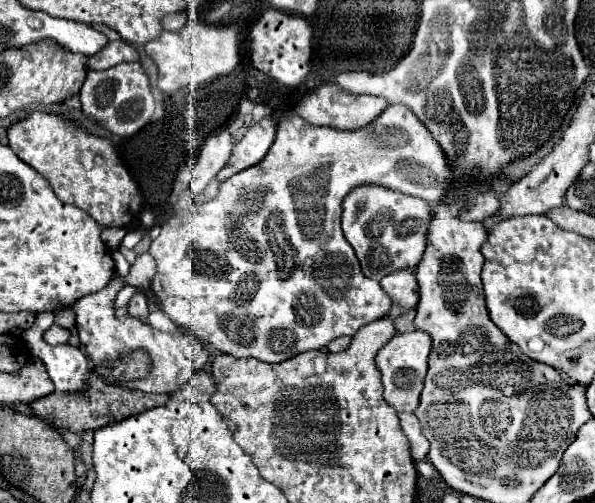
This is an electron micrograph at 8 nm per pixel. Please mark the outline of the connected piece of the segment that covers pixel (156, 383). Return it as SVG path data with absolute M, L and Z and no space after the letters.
M114 274L102 292L88 294L80 298L76 304L72 304L72 310L76 314L76 326L80 332L80 342L86 346L88 356L92 358L94 364L106 364L110 360L116 360L118 356L122 358L124 354L136 348L146 348L154 364L152 372L144 380L136 380L126 386L142 390L142 392L152 392L152 394L172 394L174 390L182 388L200 368L206 366L206 362L210 360L210 350L194 334L170 336L134 317L116 318L114 300L122 288L124 288L124 278Z

